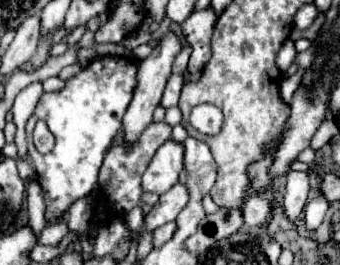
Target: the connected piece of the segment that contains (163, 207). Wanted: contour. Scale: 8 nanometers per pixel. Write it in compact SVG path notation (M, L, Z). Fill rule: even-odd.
M176 183L168 193L162 193L158 203L144 215L144 223L140 227L138 233L130 231L130 241L140 241L140 237L144 233L156 231L158 227L170 223L176 219L176 215L184 209L184 205L188 203L188 191L186 185Z

